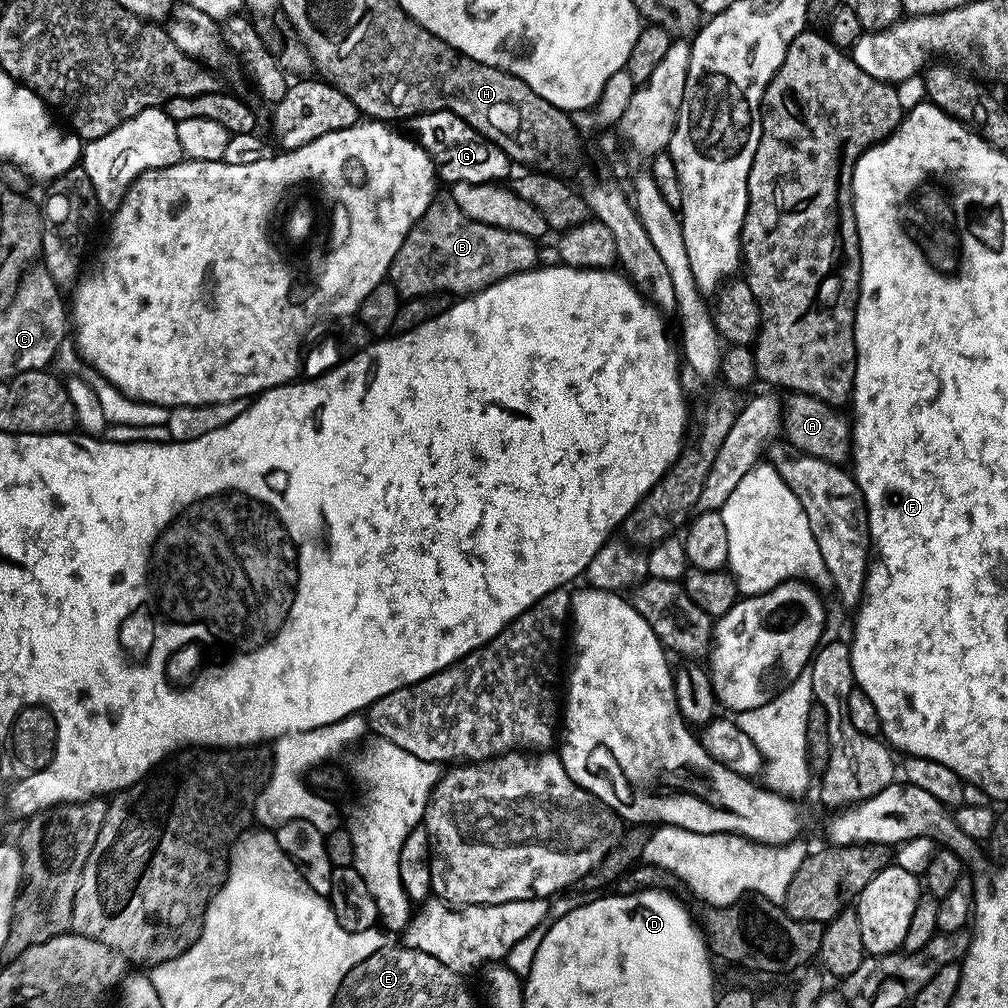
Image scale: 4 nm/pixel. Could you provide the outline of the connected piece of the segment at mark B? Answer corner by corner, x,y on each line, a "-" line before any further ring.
432,202
425,209
394,254
387,279
400,297
446,292
463,298
502,278
537,267
537,241
533,237
472,220
451,202
438,203

